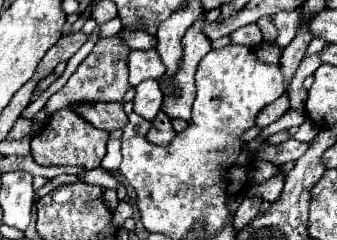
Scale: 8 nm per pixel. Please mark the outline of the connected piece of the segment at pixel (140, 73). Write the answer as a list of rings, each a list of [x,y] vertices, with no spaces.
[[[132,50],[128,56],[128,70],[130,70],[130,86],[138,86],[148,78],[162,78],[166,68],[158,58],[156,50]]]

